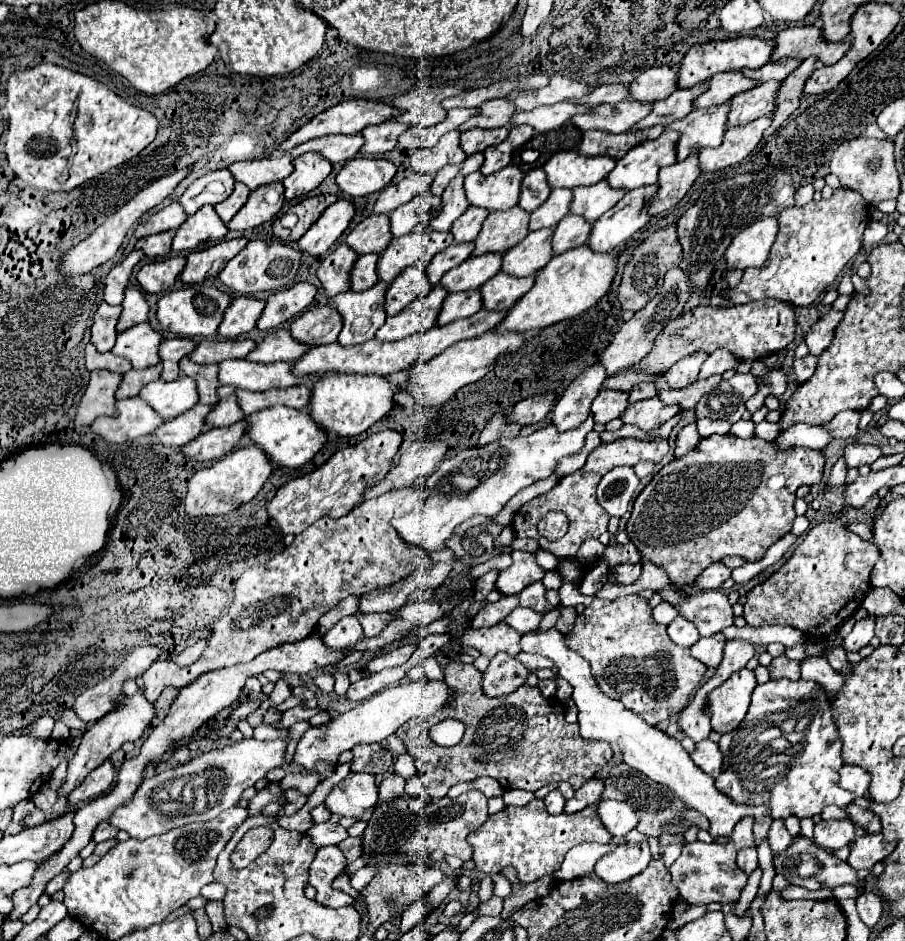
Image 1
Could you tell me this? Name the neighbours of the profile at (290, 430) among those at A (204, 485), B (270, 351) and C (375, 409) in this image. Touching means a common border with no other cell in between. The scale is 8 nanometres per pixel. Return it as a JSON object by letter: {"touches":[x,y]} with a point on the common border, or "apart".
{"A":{"touches":[265,454]},"B":"apart","C":{"touches":[316,423]}}

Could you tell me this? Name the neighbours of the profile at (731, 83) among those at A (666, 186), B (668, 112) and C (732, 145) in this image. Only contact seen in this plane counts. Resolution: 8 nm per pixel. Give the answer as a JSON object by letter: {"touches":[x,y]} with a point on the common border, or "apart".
{"A":"apart","B":{"touches":[700,94]},"C":"apart"}

